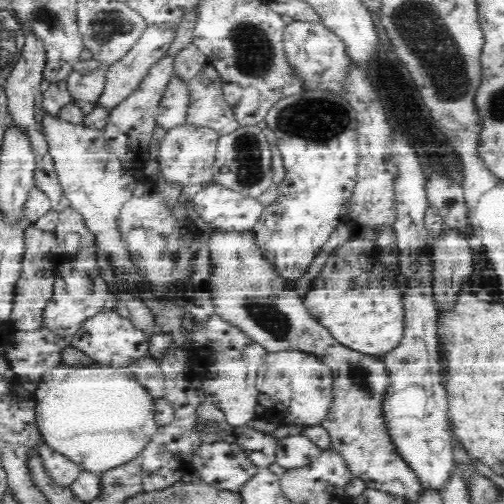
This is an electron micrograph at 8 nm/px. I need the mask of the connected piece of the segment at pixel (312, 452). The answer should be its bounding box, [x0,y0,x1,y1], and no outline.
[275,434,320,470]

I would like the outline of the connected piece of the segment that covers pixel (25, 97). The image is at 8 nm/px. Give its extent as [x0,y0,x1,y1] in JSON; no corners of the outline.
[2,34,71,212]

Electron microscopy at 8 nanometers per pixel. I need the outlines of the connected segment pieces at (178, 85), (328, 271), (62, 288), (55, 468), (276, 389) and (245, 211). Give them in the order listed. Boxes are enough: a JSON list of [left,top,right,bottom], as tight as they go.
[[157,77,190,131],[303,240,406,356],[44,245,118,337],[36,433,83,487],[256,352,332,425],[194,182,264,231]]

